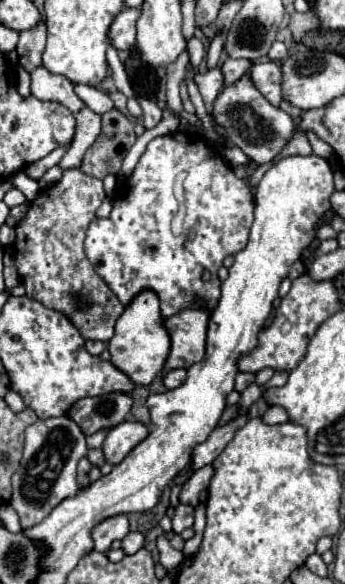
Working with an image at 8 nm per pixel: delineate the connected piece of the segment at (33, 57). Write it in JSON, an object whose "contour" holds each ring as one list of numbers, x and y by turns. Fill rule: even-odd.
{"contour":[[40,22,36,28,20,32,20,42,18,42,18,62,32,72,34,68,42,66,42,52,46,44,46,24]]}

